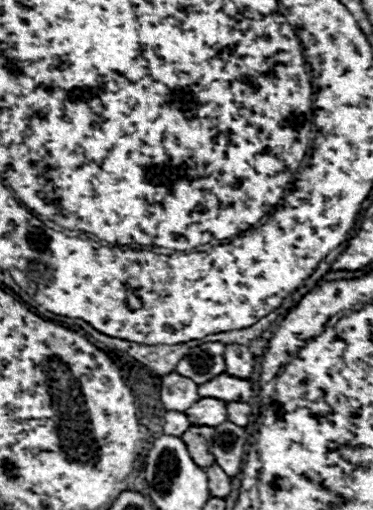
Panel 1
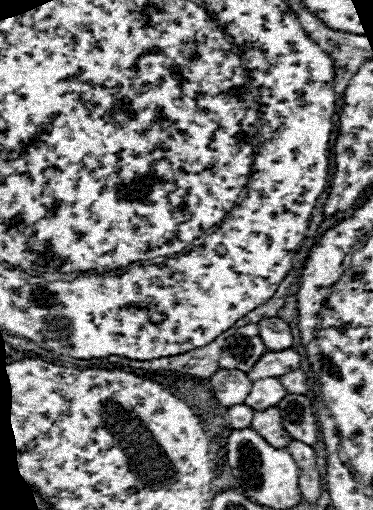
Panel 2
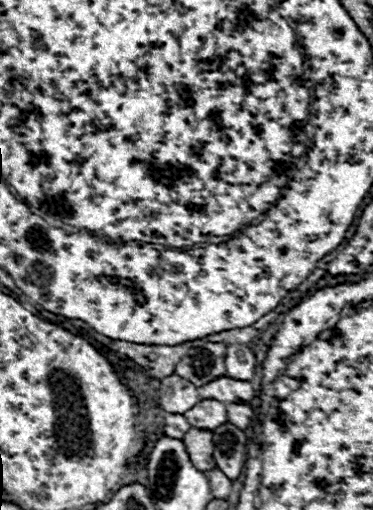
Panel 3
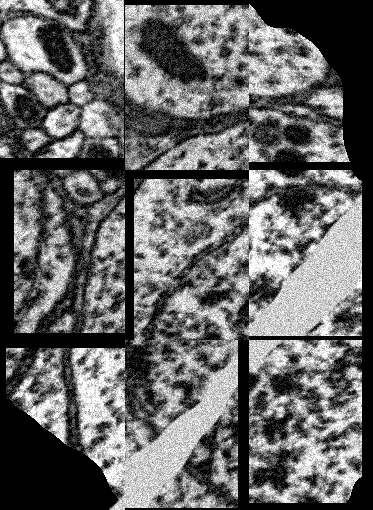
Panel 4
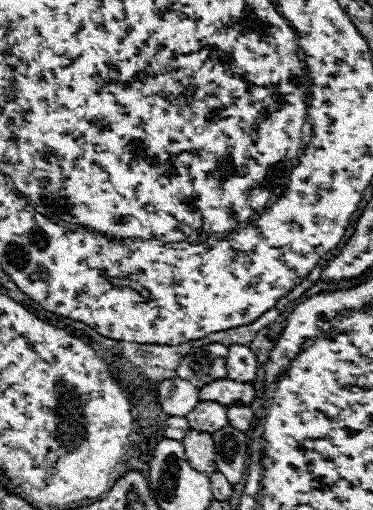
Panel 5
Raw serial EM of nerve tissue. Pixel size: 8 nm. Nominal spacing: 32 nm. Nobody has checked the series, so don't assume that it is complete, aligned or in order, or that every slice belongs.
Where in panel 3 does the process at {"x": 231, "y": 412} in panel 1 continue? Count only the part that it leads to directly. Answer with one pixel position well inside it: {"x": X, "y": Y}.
{"x": 241, "y": 414}

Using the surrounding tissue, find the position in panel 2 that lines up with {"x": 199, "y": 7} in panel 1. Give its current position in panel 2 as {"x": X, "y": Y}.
{"x": 105, "y": 21}

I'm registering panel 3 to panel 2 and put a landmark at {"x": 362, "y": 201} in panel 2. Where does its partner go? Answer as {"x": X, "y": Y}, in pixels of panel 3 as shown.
{"x": 370, "y": 271}

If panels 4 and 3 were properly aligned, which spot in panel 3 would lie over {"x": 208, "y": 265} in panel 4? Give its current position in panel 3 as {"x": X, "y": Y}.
{"x": 175, "y": 234}

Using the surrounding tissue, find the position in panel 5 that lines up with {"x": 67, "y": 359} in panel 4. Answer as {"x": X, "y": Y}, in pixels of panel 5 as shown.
{"x": 342, "y": 243}

